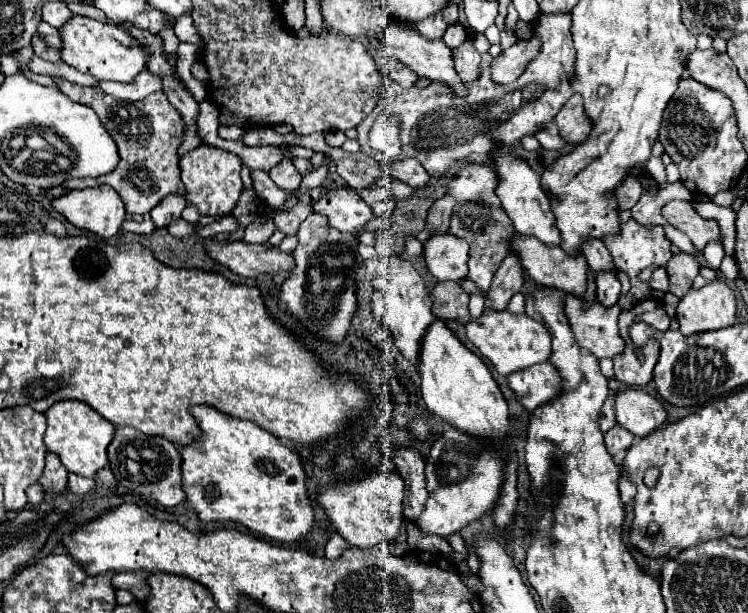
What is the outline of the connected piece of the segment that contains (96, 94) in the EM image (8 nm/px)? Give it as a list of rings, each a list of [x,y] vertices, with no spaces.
[[[55,78],[55,82],[67,98],[85,104],[97,112],[107,132],[113,136],[121,156],[121,162],[113,172],[99,178],[71,178],[65,180],[63,186],[87,188],[87,186],[109,184],[119,192],[127,212],[131,214],[149,214],[157,206],[157,202],[165,200],[171,194],[187,198],[187,192],[179,178],[179,146],[185,136],[185,122],[181,114],[169,104],[163,92],[153,92],[139,102],[127,102],[127,100],[111,98],[103,94],[99,88],[79,86],[65,78]]]

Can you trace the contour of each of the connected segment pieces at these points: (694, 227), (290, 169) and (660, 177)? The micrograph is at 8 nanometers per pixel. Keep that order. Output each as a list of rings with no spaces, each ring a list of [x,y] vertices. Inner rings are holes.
[[[671,200],[663,206],[661,216],[677,230],[689,236],[689,240],[697,246],[697,250],[703,250],[705,244],[713,238],[719,238],[719,226],[715,220],[705,220],[701,218],[693,202],[687,200]]]
[[[281,160],[275,168],[269,170],[269,176],[279,188],[287,188],[287,190],[295,190],[302,182],[302,175],[293,166],[291,160]]]
[[[651,156],[651,158],[649,158],[649,174],[651,174],[653,180],[659,182],[661,186],[667,184],[667,178],[665,178],[665,166],[663,166],[663,162],[661,162],[659,156]]]

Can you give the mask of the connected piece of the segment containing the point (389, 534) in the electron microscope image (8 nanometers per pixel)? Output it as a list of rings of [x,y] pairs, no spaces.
[[[371,472],[363,480],[353,480],[349,484],[327,486],[319,494],[319,502],[327,516],[335,524],[337,532],[351,544],[363,550],[381,546],[383,542],[395,542],[405,524],[403,516],[405,482],[397,472]]]

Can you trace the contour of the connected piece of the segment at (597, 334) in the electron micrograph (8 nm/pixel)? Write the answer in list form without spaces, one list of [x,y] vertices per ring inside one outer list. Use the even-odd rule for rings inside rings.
[[[567,294],[563,310],[581,348],[585,346],[597,358],[613,358],[615,354],[623,352],[625,342],[617,328],[621,308],[617,304],[613,308],[605,308],[595,300],[589,308],[585,308],[575,296]]]

